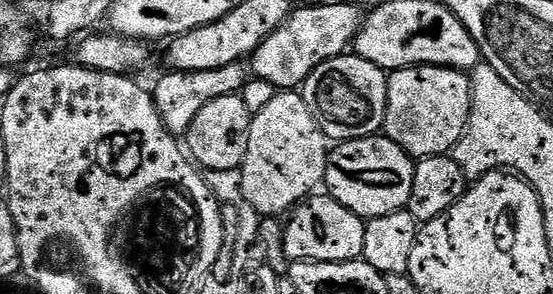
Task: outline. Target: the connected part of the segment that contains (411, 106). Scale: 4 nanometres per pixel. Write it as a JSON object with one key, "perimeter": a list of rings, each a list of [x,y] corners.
{"perimeter":[[[409,66],[405,70],[392,71],[388,75],[388,80],[384,137],[399,144],[399,148],[403,148],[414,160],[434,158],[436,154],[449,154],[469,126],[469,113],[473,99],[470,75],[446,66]]]}

